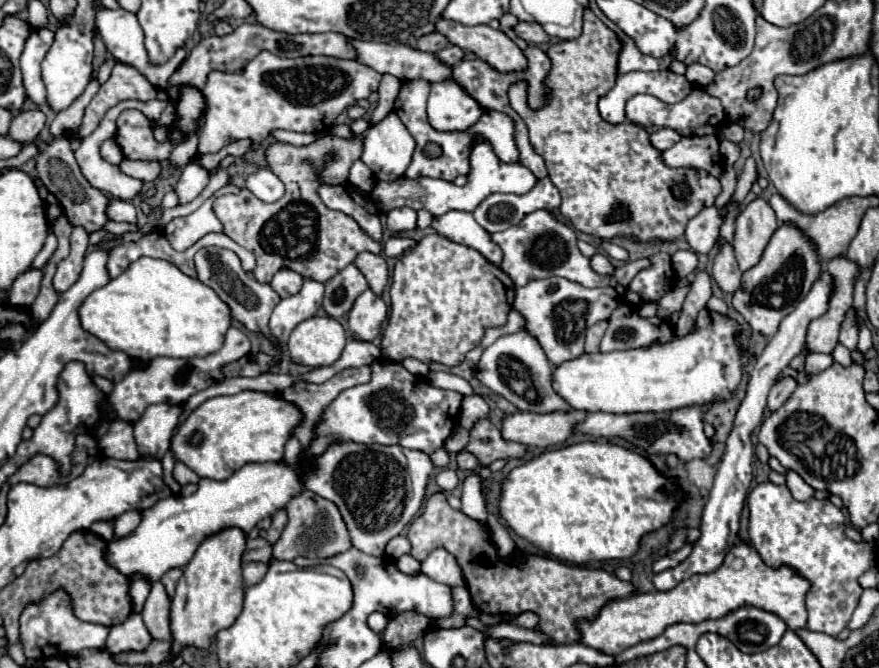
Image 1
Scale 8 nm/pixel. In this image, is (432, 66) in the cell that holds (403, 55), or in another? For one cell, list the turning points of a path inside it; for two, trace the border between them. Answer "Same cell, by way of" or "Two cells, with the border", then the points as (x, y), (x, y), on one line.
Same cell, by way of (417, 61)

